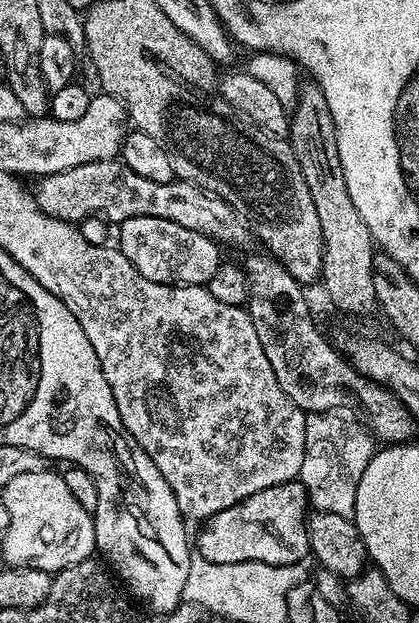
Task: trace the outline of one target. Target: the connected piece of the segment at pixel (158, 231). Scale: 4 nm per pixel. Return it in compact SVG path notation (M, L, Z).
M136 217L120 222L121 242L119 248L123 255L147 279L160 285L203 285L208 286L215 271L223 263L218 242L204 237L199 231L179 227L167 219Z

